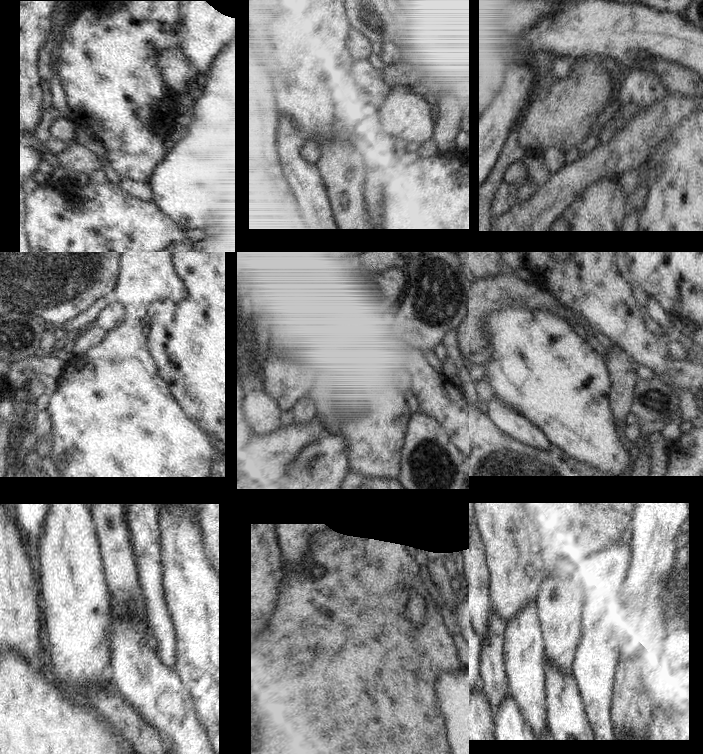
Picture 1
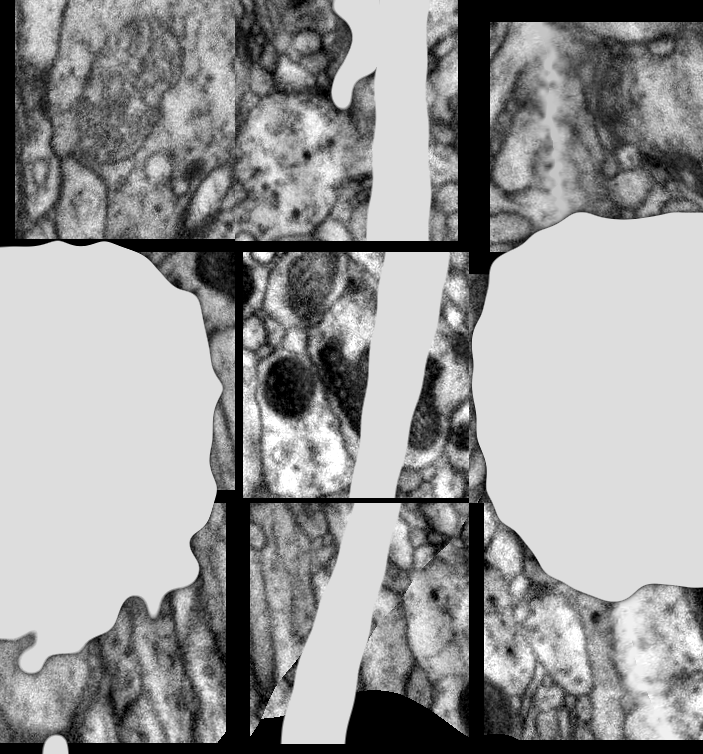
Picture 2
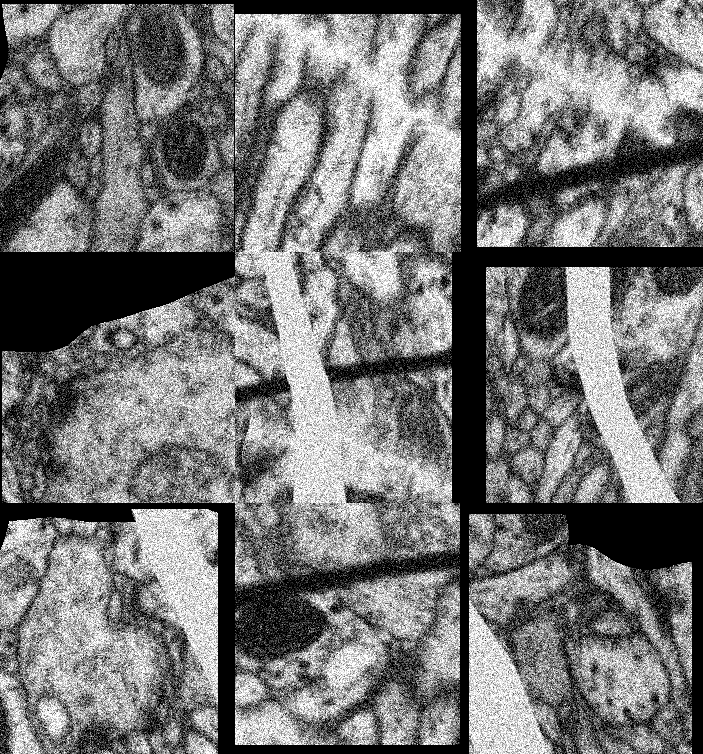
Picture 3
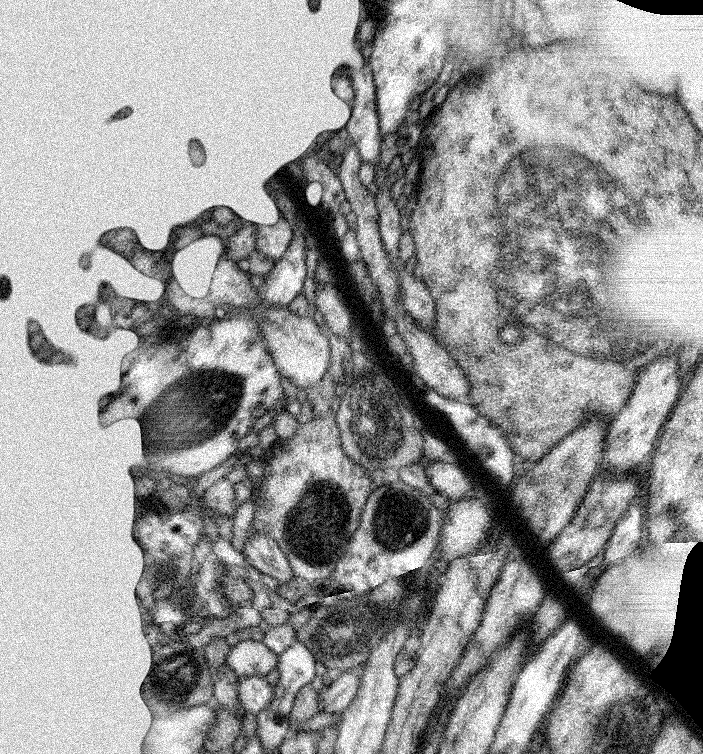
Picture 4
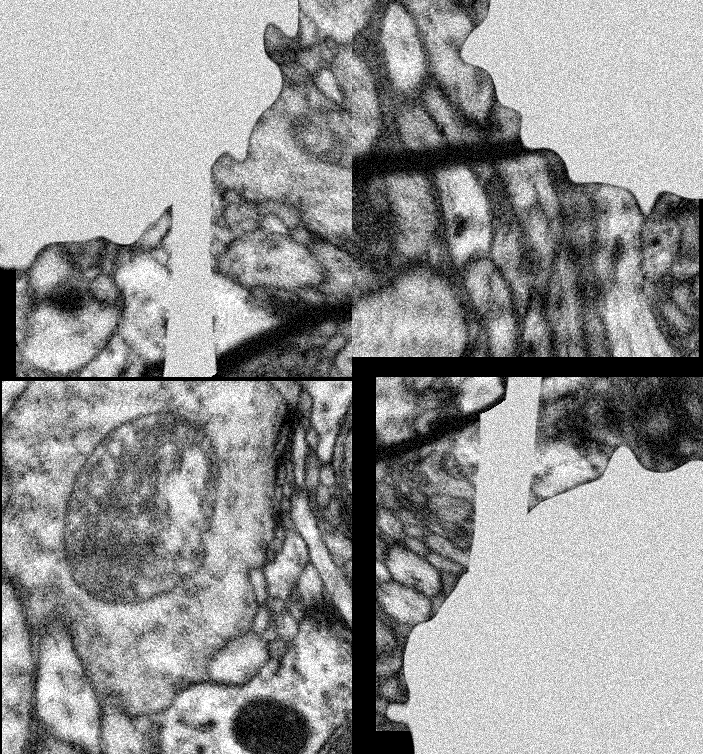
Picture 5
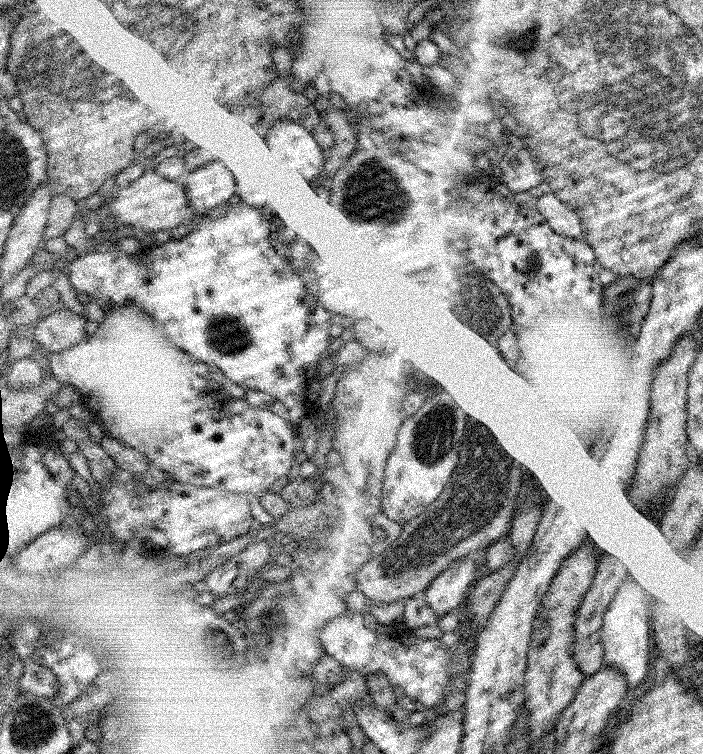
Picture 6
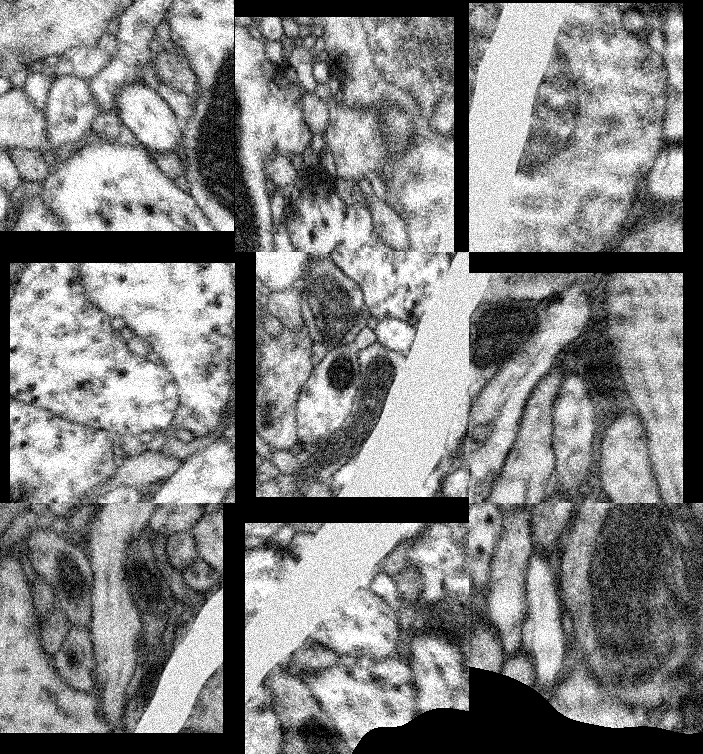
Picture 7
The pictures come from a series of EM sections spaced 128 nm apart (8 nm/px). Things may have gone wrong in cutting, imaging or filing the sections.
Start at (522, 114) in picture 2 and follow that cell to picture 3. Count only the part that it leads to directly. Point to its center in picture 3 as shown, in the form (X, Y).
(320, 309)

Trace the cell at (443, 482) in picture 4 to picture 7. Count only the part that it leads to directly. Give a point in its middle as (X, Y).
(397, 336)

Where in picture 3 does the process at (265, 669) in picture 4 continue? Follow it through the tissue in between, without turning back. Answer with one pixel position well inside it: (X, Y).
(530, 467)

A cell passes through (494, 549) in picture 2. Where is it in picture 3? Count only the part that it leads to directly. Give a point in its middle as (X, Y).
(493, 482)

